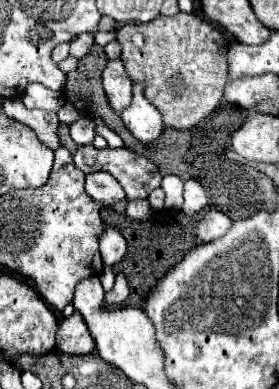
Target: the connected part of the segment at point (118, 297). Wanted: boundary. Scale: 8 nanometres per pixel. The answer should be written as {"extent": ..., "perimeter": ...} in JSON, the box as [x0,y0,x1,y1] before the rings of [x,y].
{"extent":[104,274,128,306],"perimeter":[[[118,274],[116,282],[114,282],[114,288],[110,292],[106,292],[104,302],[114,306],[114,304],[122,304],[126,298],[128,298],[128,284],[126,284],[124,274]]]}

